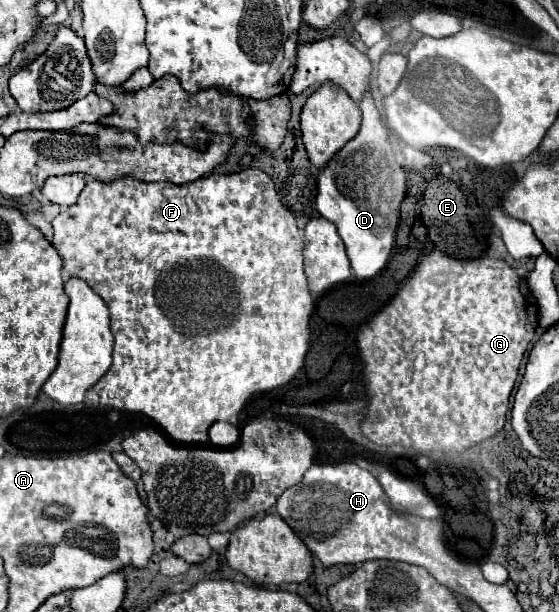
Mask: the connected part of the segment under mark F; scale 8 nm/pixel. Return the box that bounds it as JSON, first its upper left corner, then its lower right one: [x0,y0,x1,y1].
[54,167,314,444]

